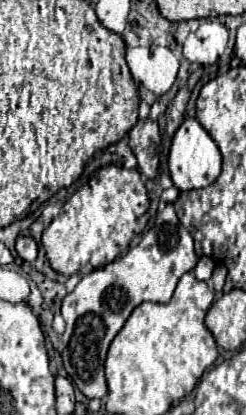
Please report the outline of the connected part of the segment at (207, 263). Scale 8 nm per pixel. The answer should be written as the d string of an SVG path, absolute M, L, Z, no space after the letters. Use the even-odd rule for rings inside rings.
M203 256L203 258L199 258L197 268L193 270L193 274L197 276L197 280L205 280L207 282L211 278L211 274L213 274L213 268L215 268L215 262L209 260L207 256Z

